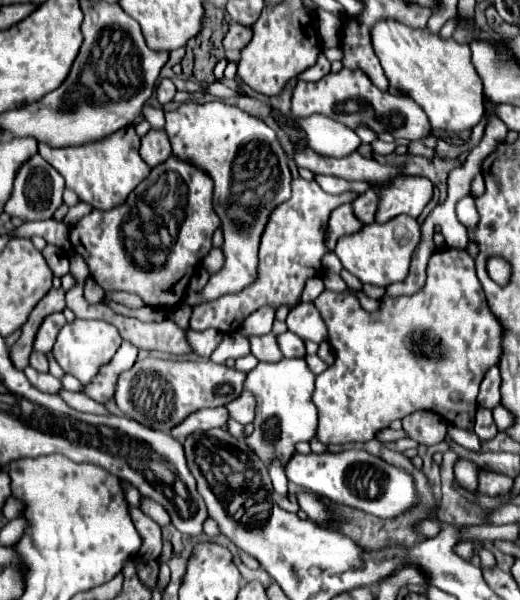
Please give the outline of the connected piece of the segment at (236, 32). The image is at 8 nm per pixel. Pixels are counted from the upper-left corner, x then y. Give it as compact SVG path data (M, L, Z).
M232 22L226 36L224 36L224 50L236 54L250 42L250 38L252 38L252 30L248 26Z

